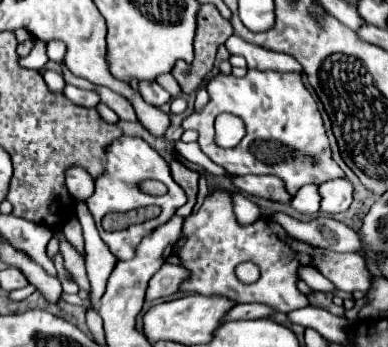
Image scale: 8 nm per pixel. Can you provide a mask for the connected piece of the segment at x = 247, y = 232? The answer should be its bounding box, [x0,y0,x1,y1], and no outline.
[177,191,371,313]

